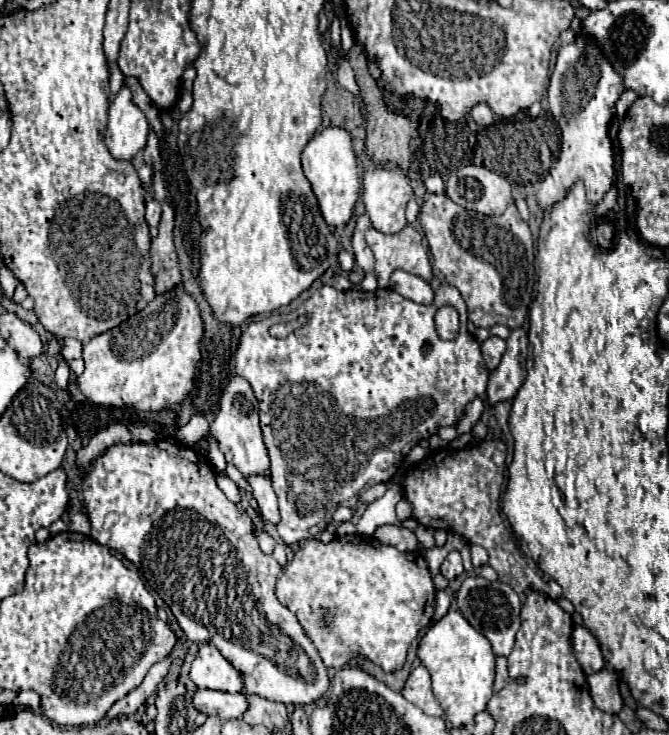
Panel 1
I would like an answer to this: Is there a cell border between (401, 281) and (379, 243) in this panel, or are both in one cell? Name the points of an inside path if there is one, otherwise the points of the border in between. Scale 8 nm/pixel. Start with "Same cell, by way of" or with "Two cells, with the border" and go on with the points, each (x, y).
Two cells, with the border (389, 287), (390, 276), (396, 270), (404, 270), (404, 272), (409, 272), (410, 274), (420, 276), (420, 278), (423, 278), (428, 282), (433, 282)

